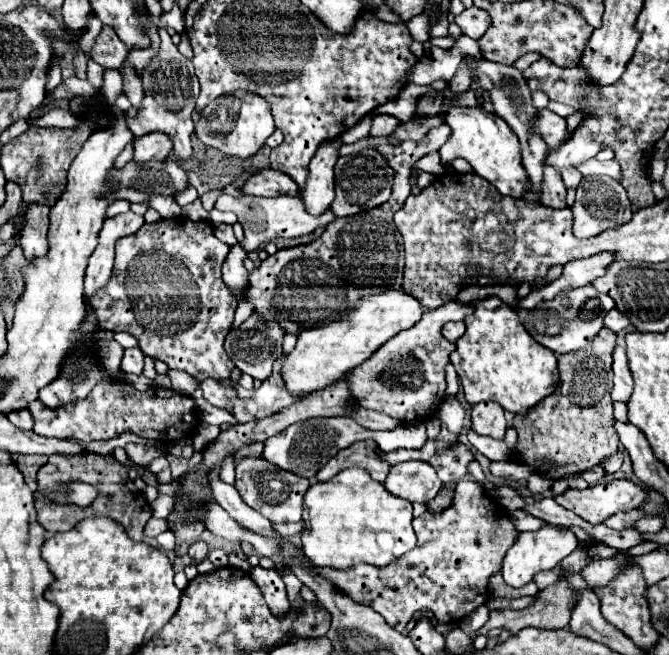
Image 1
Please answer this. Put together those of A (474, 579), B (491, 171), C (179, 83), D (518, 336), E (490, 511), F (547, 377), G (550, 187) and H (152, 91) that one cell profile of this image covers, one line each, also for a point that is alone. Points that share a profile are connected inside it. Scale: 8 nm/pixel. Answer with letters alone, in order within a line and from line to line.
A E
B
C H
D F
G

